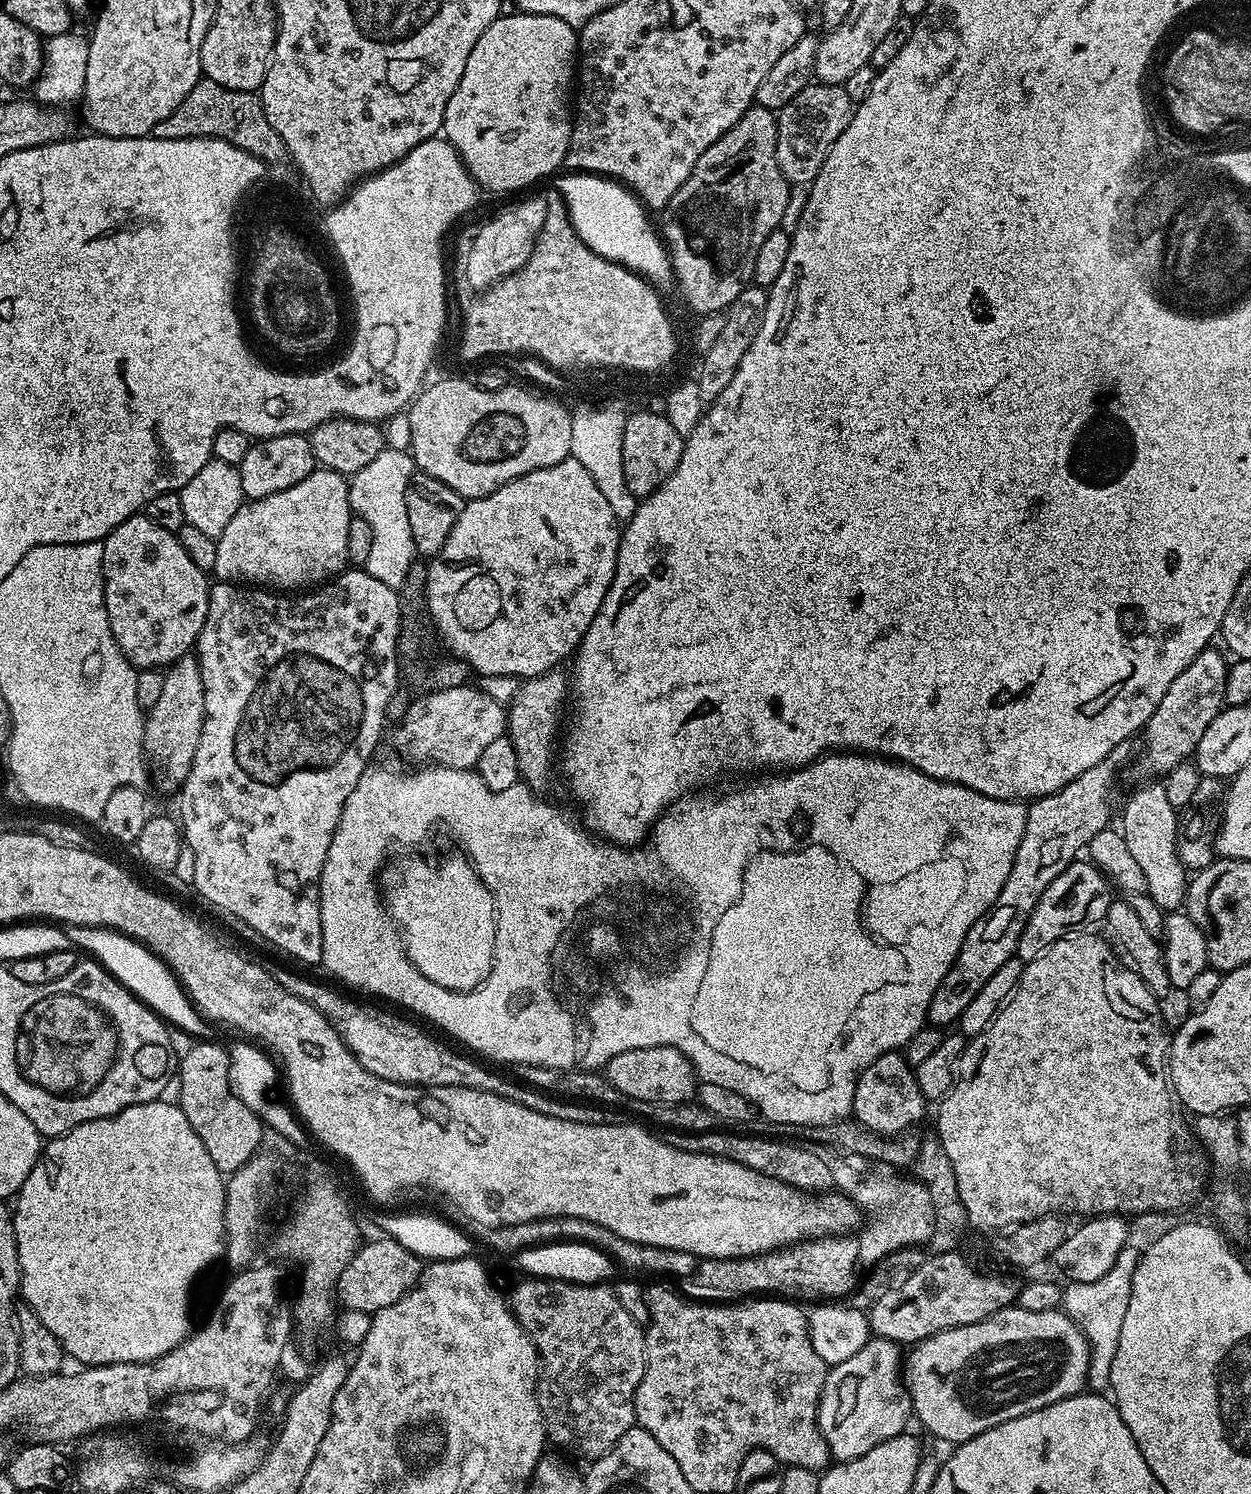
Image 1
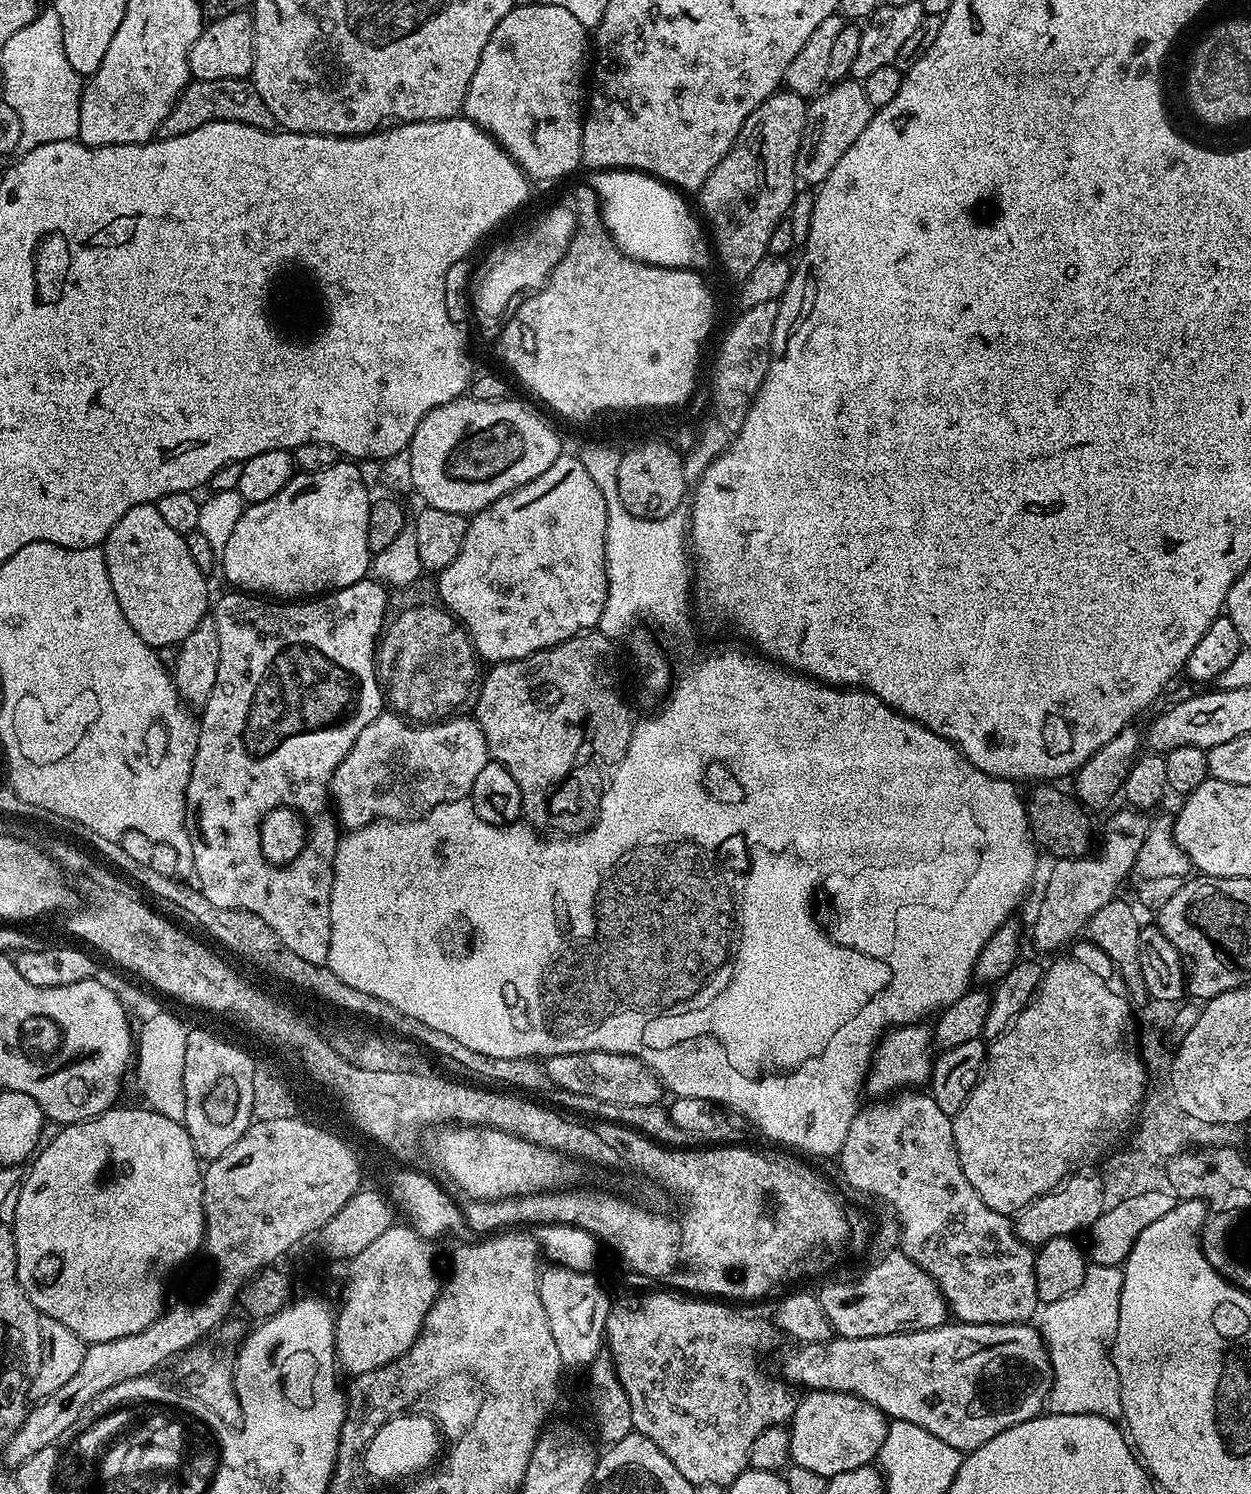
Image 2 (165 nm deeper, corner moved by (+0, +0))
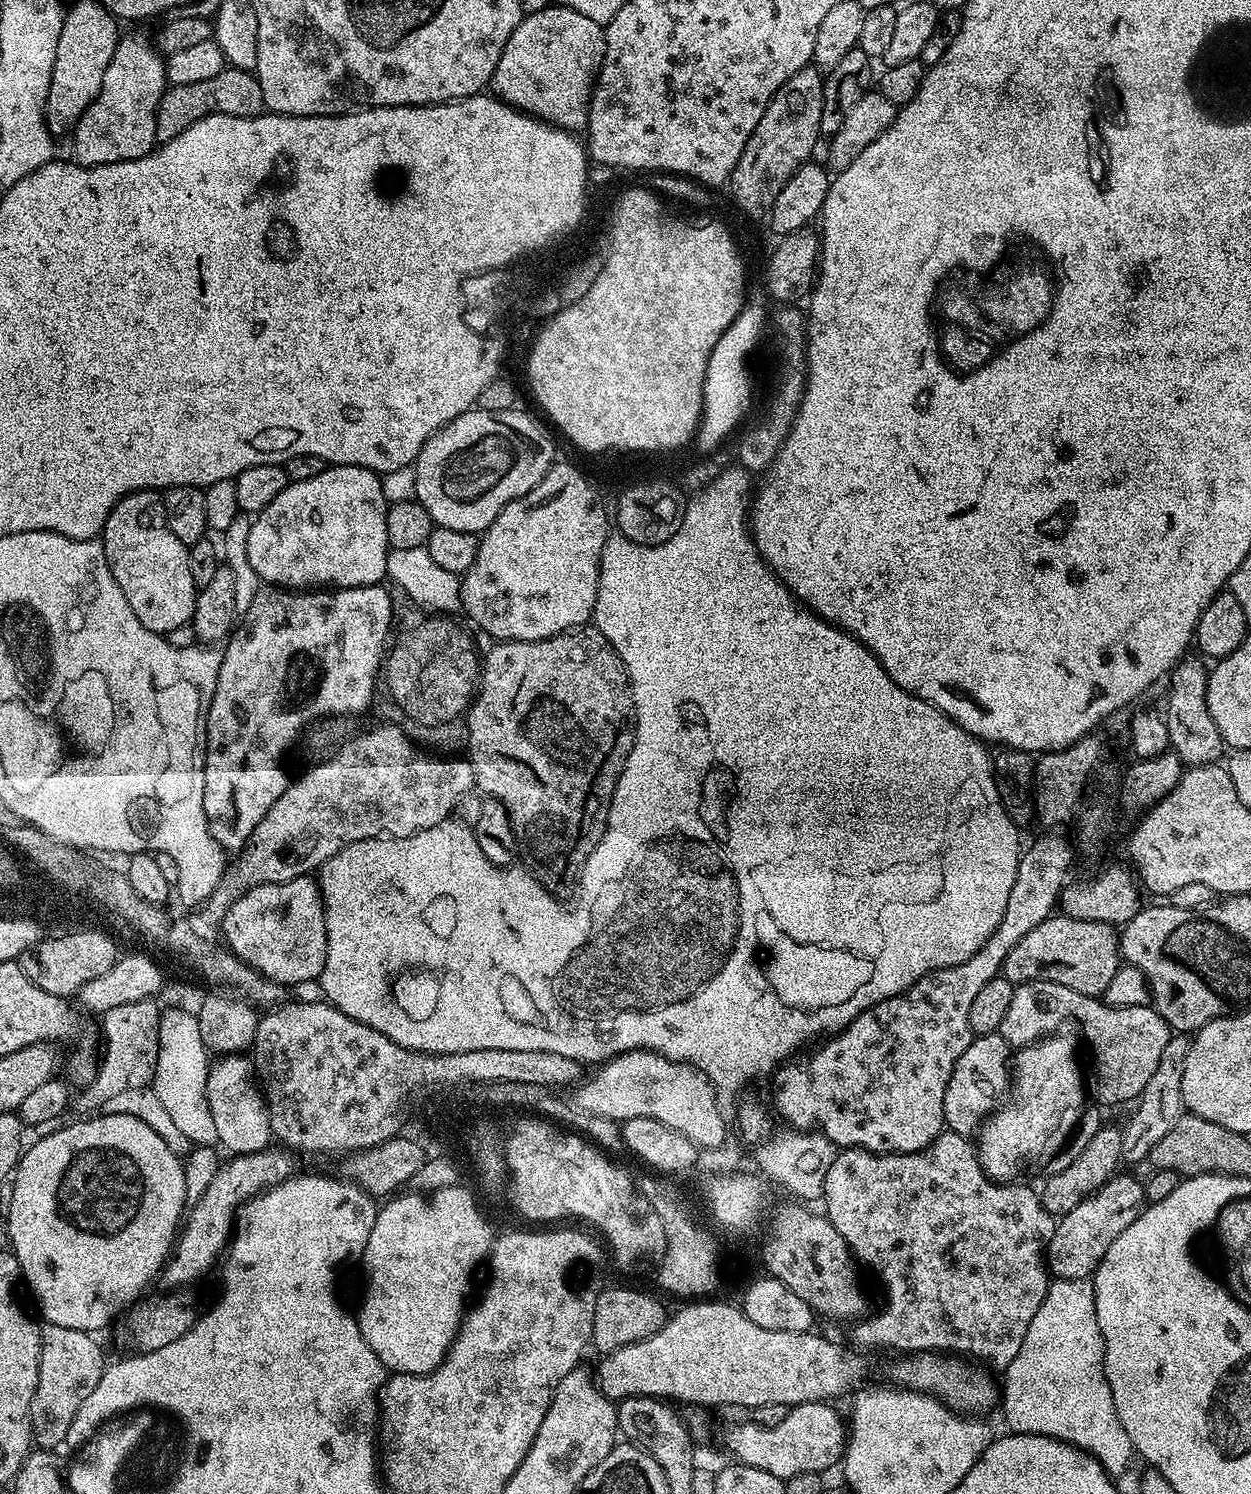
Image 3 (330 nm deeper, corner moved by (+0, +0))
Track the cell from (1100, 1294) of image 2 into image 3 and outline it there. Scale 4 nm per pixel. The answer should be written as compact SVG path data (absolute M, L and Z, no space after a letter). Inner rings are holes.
M1053 1279L1049 1283L1046 1298L1042 1306L1038 1306L1038 1314L1034 1314L1034 1322L1030 1322L1030 1330L1026 1330L1026 1338L1022 1338L1018 1358L1003 1369L1002 1376L1002 1408L1004 1404L1004 1420L1009 1433L1038 1434L1075 1444L1092 1455L1113 1478L1120 1478L1128 1463L1134 1460L1130 1434L1122 1430L1108 1379L1104 1376L1104 1339L1098 1330L1091 1279Z

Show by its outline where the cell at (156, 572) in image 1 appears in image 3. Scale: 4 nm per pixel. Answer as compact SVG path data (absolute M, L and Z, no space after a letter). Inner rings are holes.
M159 491L130 492L121 498L110 510L110 518L106 518L102 543L114 582L126 594L134 618L146 630L166 634L177 626L192 623L198 589L190 574L189 545L170 534Z

